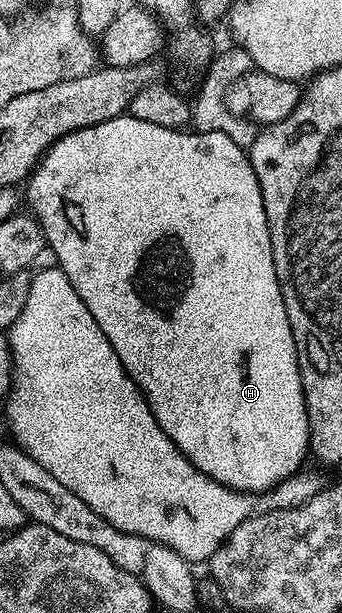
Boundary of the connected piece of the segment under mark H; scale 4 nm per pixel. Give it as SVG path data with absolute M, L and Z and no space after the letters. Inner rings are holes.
M125 114L114 118L110 122L102 122L93 128L83 128L77 132L71 132L68 136L57 140L48 149L46 158L41 159L32 175L28 177L26 187L28 187L28 196L32 199L33 209L31 208L31 211L36 219L40 221L40 229L44 232L47 247L50 249L50 252L52 248L53 254L56 255L55 263L66 274L66 278L70 278L70 284L74 286L78 298L82 298L82 302L86 302L86 310L90 310L90 314L94 314L98 326L102 326L102 334L106 334L110 346L114 346L114 354L118 354L118 358L122 362L128 377L140 387L140 392L146 398L146 402L150 406L158 426L162 426L162 430L171 438L174 446L178 446L178 450L182 450L184 457L195 468L202 470L204 474L214 478L220 484L233 488L235 492L263 494L275 488L277 484L281 484L282 481L293 479L297 475L295 472L303 466L304 459L309 459L310 456L308 406L304 397L304 383L300 377L300 353L296 350L294 334L290 330L290 318L284 305L282 290L280 289L280 279L276 276L276 267L272 257L272 243L270 242L270 230L268 229L268 219L266 218L266 206L262 200L260 183L254 174L254 166L248 160L245 149L237 145L225 133L202 133L195 130L163 128L162 126L154 126L154 122L142 122L138 118L131 116L131 114Z

